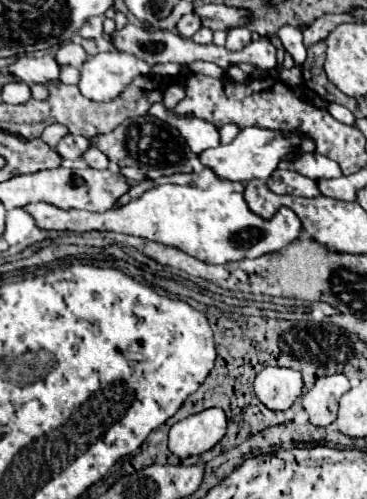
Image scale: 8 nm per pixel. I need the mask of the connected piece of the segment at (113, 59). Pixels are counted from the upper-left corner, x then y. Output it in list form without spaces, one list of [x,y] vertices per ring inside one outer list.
[[[121,51],[99,53],[83,63],[79,91],[91,101],[109,103],[117,99],[135,77],[147,75],[149,71],[151,65],[133,55]]]

